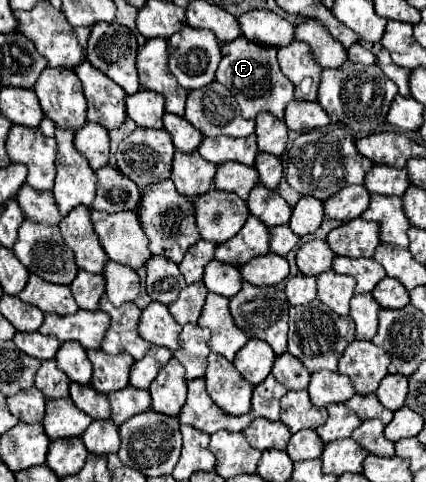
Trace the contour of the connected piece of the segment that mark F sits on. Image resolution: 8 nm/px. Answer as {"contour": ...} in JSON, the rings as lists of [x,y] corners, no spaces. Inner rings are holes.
{"contour":[[[242,35],[236,41],[222,45],[222,61],[216,71],[216,81],[232,91],[242,109],[242,117],[246,119],[256,119],[260,111],[270,111],[276,119],[282,119],[284,107],[294,99],[294,85],[282,75],[276,61],[276,49],[258,45]]]}

